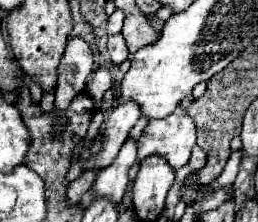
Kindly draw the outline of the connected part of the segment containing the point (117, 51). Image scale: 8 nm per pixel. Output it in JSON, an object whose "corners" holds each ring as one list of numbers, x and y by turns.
{"corners":[[121,34,109,36,109,40,107,40,107,52,109,52,111,62,113,62,115,66,123,64,123,62,127,60,127,56,129,56,129,50,127,50,127,46,125,46,125,38,123,38]]}

